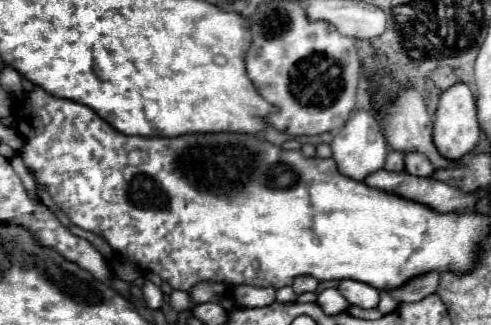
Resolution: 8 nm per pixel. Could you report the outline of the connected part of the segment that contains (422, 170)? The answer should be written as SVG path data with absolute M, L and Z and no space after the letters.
M406 152L404 154L404 168L414 176L432 176L434 166L422 152Z

